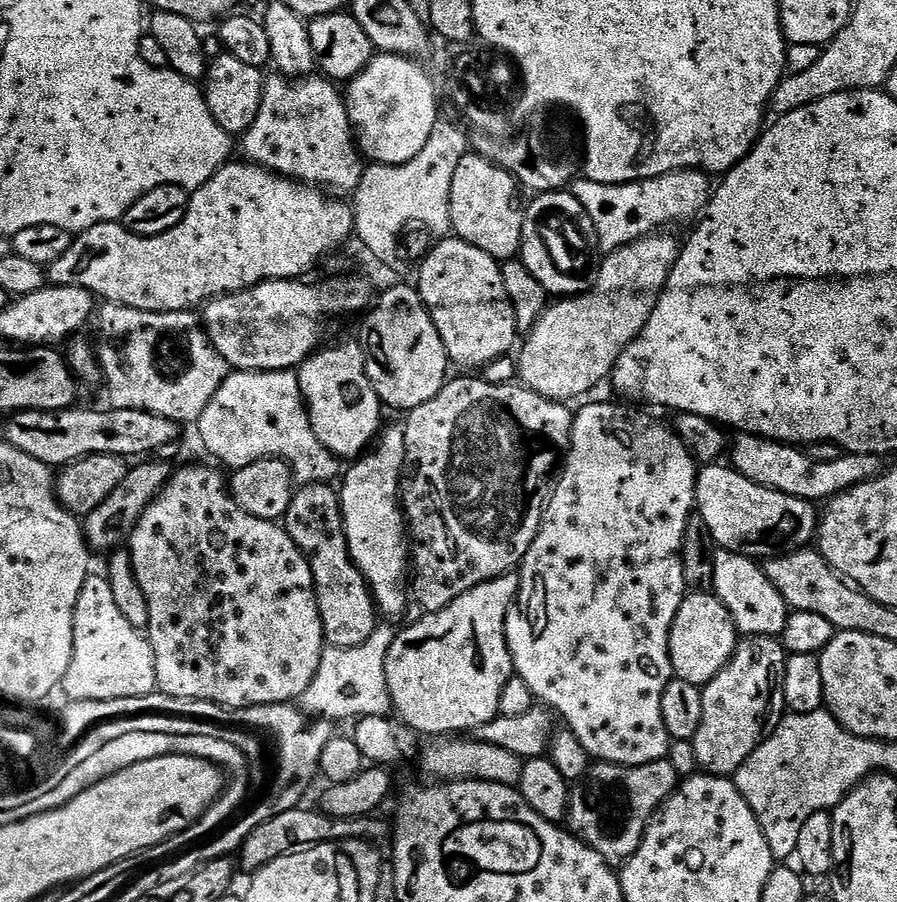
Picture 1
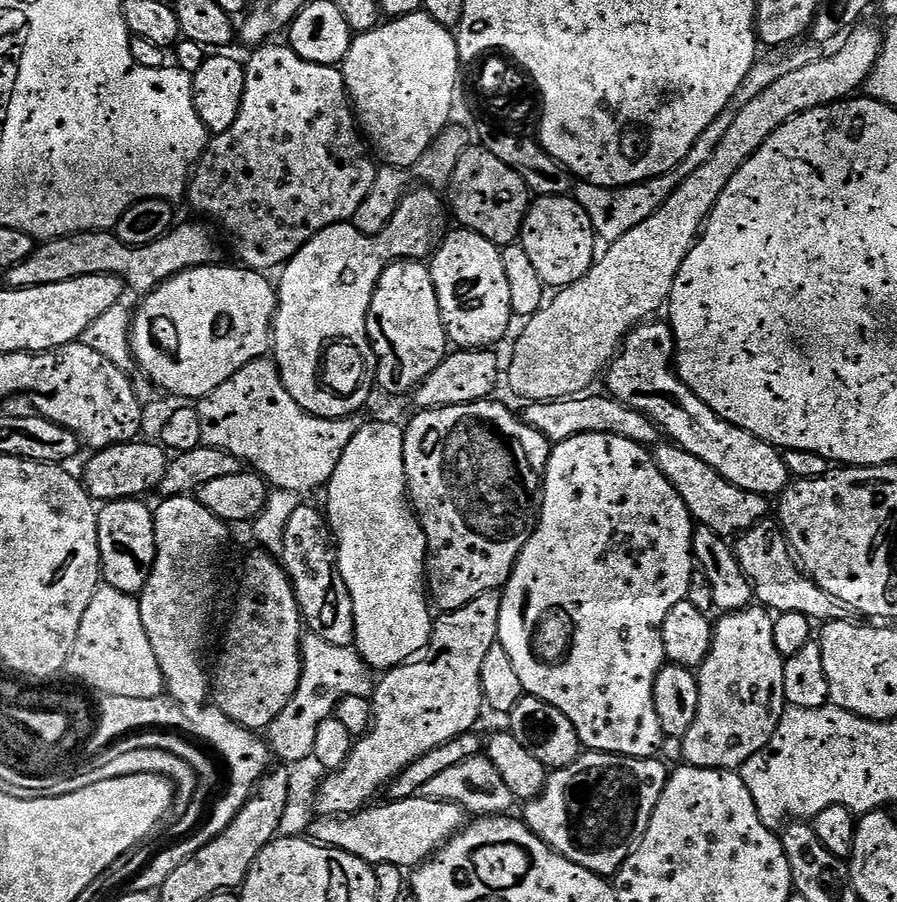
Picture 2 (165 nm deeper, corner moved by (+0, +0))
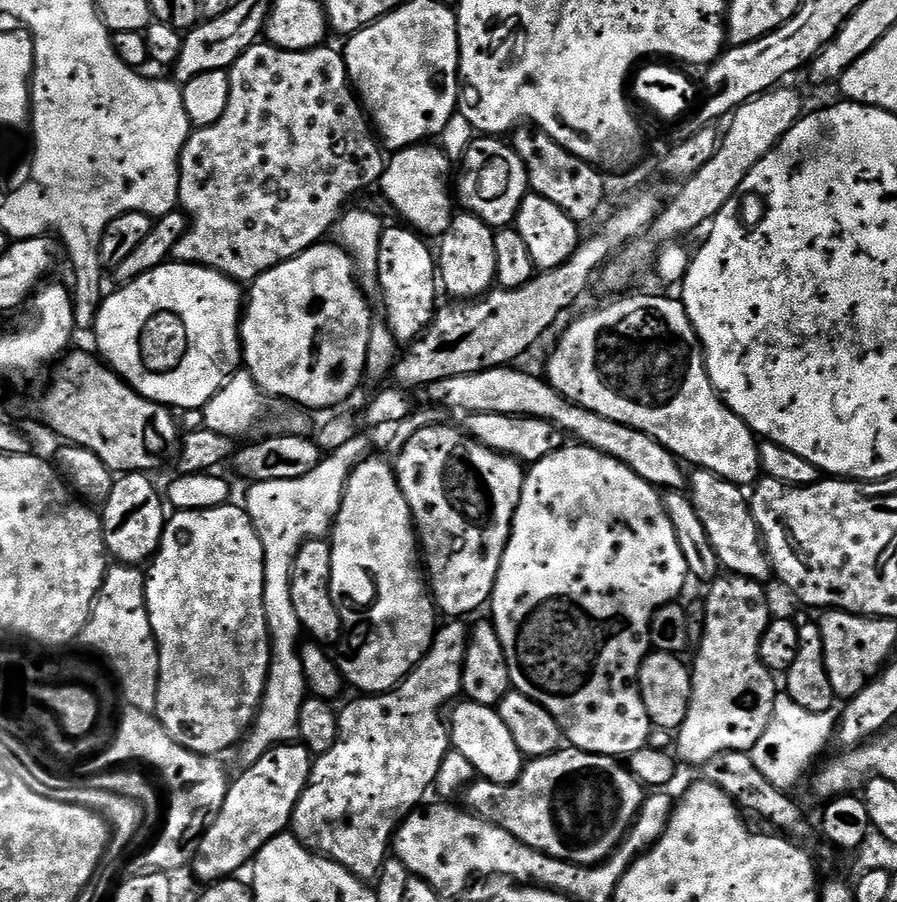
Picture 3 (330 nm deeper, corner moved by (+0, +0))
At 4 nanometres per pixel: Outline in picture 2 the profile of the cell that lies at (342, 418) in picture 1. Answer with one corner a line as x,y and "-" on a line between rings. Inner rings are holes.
416,186
416,189
405,191
404,196
400,199
400,205
396,207
395,214
390,218
390,222
376,236
367,236
362,234
350,222
335,224
326,230
322,230
318,234
314,234
314,238
310,238
310,242
306,242
306,246
302,246
302,250
298,250
298,254
294,254
294,258
283,265
282,271
279,273
278,291
276,294
276,318
272,321
272,347
274,353
274,361
277,370
280,372
281,381
286,390
294,398
295,402
302,408
304,412
308,412
312,416
321,416
324,419
343,419
344,417
355,417
359,408
362,409
367,405
370,394
377,387
376,382
376,355
372,349
372,343
368,337
366,330
366,318
370,310
370,302
374,290
378,286
378,278
382,278
382,274
388,269
389,264
393,260
419,260
431,257
432,253
440,246
441,240
444,239
449,231
450,212
446,207
445,201
442,199
439,191
433,190
427,186

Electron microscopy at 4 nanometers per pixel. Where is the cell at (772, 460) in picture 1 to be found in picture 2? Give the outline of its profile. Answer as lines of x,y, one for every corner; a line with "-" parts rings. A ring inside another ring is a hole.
641,322
624,337
623,345
606,372
607,391
618,402
646,414
671,443
702,458
726,482
759,496
779,497
790,477
781,449
723,420
694,390
680,381
674,367
676,340
667,322

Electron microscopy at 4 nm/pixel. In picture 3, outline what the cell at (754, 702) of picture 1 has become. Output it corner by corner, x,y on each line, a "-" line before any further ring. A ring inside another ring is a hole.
721,574
707,585
708,596
703,597
706,622
700,647
695,649
696,661
691,661
692,693
690,710
686,722
675,733
675,751
679,759
688,764
703,766
714,754
726,750
751,752
753,746
766,734
766,726
772,717
774,701
778,695
777,677
762,662
760,647
762,634
766,634
768,624
774,619
774,612
768,605
768,592
759,580
742,578
731,574

